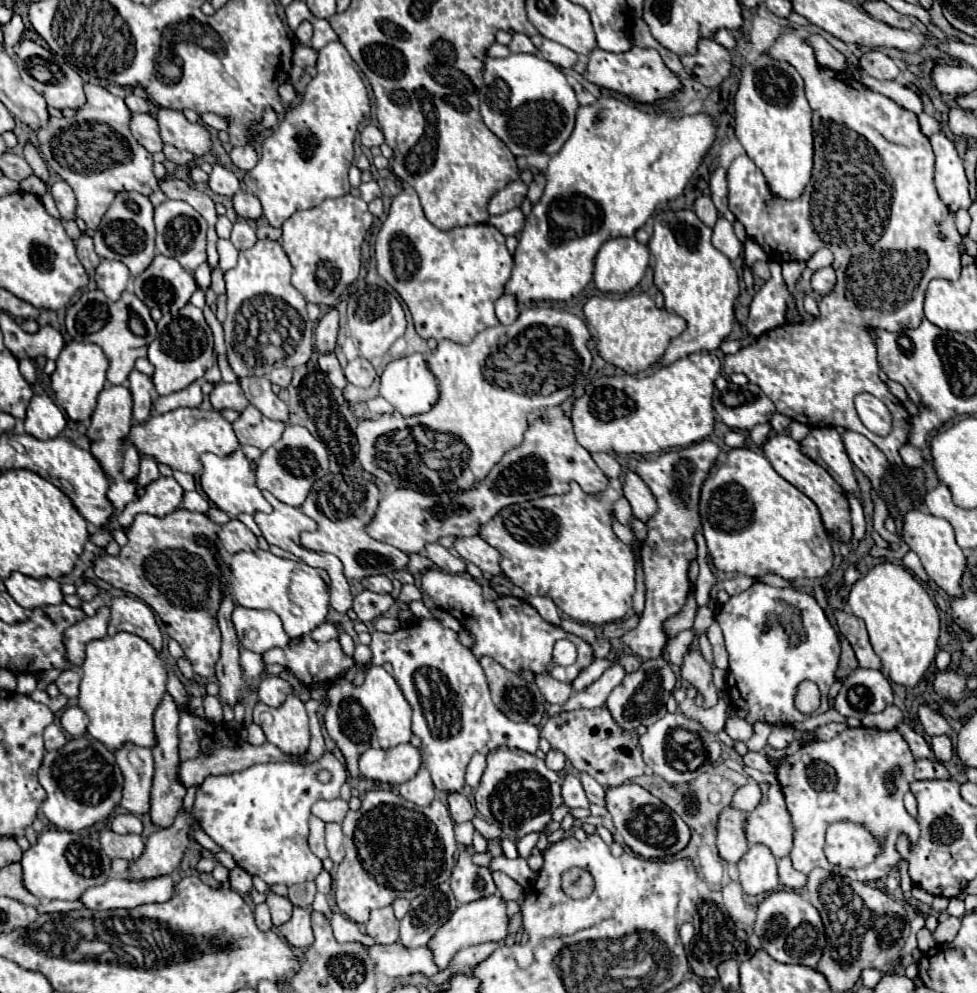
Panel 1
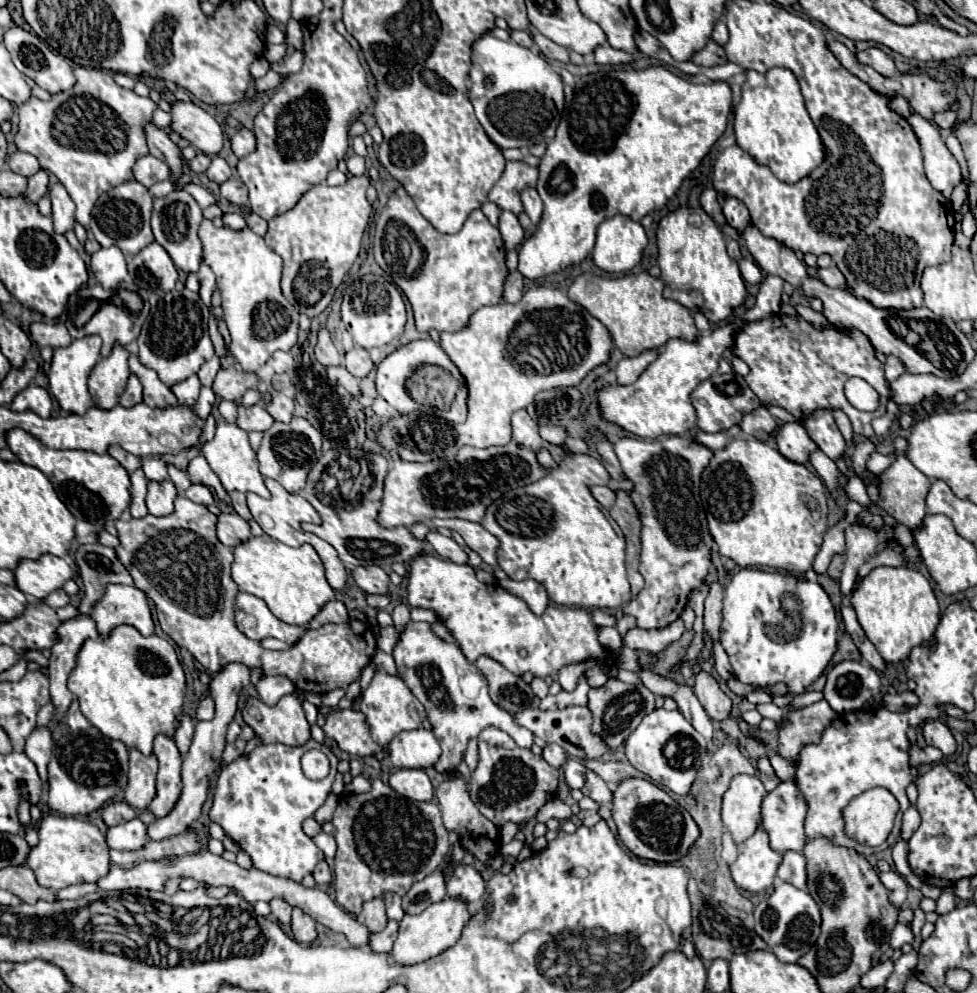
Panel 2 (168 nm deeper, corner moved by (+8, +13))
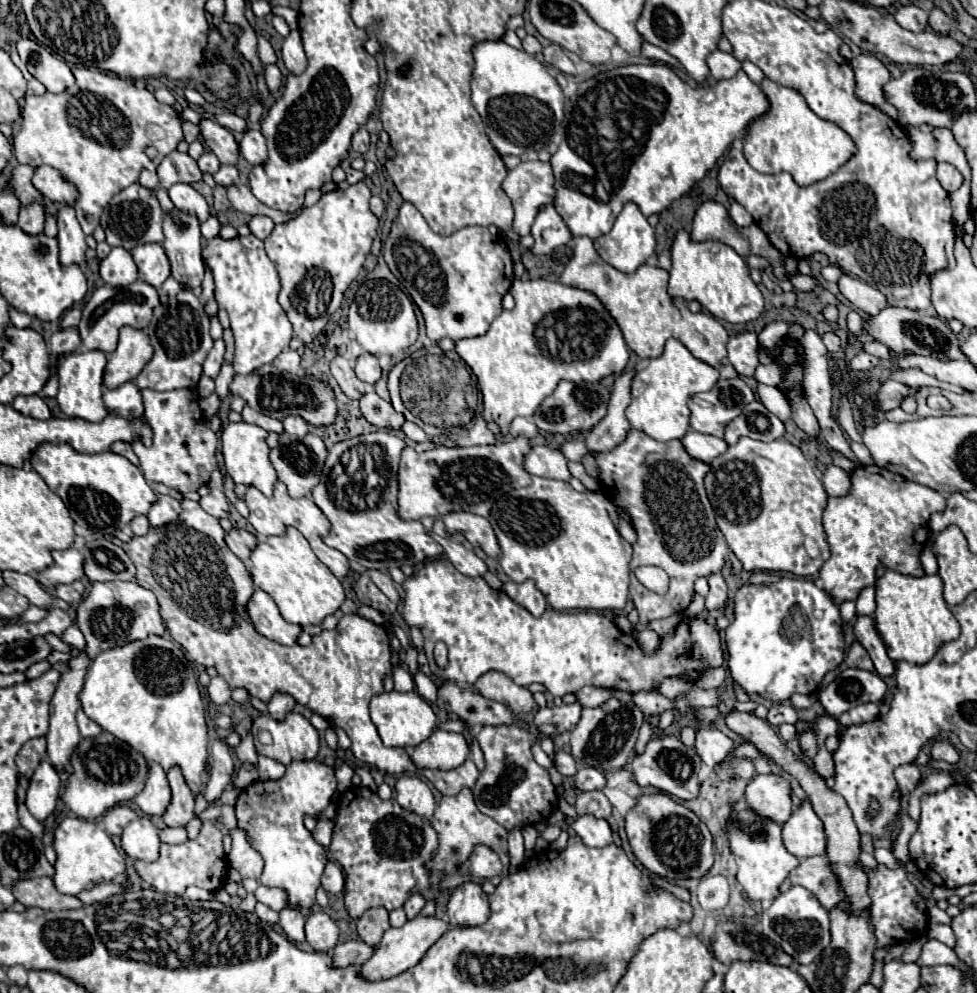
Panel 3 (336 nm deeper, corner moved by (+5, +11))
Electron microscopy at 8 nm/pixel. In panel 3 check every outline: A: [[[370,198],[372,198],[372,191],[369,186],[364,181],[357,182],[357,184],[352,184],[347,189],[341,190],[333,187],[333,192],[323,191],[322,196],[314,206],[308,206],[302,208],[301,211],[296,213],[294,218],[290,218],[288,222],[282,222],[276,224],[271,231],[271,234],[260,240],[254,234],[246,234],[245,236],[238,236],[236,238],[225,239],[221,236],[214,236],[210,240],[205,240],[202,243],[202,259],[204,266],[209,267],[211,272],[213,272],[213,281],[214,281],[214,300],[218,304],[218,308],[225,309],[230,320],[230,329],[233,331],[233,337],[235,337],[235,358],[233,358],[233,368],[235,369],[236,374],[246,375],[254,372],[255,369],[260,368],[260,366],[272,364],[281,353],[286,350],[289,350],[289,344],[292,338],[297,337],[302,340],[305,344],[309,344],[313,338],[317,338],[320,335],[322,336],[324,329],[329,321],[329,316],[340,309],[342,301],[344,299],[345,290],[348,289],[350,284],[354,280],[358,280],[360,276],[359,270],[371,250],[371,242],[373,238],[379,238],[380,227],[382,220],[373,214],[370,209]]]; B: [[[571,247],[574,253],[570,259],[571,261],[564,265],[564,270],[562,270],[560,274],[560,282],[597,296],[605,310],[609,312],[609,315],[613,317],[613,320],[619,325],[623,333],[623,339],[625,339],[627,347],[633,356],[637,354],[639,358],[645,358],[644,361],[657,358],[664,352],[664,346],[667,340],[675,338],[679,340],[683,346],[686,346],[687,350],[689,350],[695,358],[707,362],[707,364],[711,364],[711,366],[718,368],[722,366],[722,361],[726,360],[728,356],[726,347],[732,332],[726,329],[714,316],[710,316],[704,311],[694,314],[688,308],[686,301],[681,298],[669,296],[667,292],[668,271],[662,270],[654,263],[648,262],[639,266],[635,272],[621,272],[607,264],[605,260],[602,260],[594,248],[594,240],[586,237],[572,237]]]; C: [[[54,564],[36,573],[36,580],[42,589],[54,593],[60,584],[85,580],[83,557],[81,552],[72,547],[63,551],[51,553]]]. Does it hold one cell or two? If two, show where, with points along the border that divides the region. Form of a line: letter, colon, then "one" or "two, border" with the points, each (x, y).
A: two, border (264, 240), (264, 249), (274, 265), (279, 278), (277, 300), (290, 321), (294, 335)
B: one
C: one

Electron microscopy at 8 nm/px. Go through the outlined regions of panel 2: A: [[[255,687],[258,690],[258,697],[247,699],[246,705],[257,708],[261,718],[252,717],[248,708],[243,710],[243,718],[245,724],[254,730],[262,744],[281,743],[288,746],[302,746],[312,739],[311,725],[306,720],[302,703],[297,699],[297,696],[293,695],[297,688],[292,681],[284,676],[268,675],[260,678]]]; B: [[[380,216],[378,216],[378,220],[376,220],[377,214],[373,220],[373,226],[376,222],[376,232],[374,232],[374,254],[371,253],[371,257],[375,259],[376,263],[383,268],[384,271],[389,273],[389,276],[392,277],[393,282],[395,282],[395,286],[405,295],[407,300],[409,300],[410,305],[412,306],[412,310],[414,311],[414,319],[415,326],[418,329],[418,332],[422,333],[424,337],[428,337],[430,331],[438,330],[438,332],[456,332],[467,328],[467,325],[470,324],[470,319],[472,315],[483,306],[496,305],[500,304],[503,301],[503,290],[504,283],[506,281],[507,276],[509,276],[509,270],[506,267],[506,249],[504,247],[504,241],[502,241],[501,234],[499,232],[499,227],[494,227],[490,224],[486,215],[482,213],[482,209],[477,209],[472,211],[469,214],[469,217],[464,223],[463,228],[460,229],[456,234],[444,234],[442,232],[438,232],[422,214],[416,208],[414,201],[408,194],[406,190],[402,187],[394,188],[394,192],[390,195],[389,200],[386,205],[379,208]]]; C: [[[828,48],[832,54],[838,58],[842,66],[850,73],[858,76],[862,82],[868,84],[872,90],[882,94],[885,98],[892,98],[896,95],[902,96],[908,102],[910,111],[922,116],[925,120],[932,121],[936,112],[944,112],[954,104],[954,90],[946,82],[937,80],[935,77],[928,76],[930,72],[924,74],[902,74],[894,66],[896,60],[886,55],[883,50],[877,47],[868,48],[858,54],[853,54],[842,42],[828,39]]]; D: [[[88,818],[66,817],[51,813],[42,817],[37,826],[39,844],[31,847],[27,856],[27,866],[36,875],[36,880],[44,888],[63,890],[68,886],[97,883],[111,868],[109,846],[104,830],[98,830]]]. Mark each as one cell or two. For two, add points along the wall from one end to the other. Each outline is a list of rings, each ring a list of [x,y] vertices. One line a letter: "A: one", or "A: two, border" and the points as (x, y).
A: two, border (292, 694), (284, 695), (274, 705), (263, 703), (258, 696)
B: one
C: two, border (855, 54), (859, 61), (870, 65), (884, 76), (890, 77), (898, 71)
D: one

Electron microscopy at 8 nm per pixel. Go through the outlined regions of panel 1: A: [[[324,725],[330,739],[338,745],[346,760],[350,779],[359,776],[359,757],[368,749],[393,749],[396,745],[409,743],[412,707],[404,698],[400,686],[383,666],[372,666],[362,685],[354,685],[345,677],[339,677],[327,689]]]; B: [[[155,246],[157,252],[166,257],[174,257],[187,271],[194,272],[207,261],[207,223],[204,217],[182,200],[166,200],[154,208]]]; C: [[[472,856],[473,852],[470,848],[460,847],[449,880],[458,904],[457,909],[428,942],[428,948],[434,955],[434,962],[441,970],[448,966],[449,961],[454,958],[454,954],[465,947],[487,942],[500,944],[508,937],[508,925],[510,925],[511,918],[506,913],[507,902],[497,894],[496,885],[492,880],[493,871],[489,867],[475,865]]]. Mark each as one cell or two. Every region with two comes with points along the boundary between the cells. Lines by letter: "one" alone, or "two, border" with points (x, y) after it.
A: one
B: one
C: two, border (496, 894), (482, 896), (479, 899), (458, 905)

